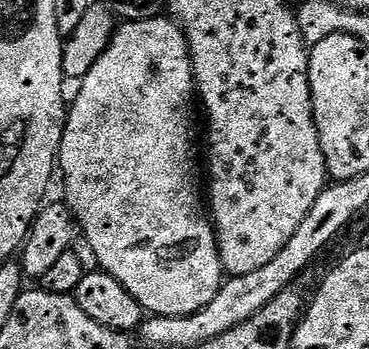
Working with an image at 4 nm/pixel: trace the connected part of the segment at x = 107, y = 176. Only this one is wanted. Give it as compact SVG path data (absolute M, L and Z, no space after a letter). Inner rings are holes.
M169 18L156 20L127 20L113 33L113 40L103 50L99 62L91 66L87 75L79 81L77 97L72 97L65 118L65 133L61 143L59 172L65 175L67 203L77 217L80 231L89 239L89 248L97 255L102 269L111 273L133 297L141 303L146 313L155 316L186 316L195 314L207 306L221 292L223 269L217 249L217 233L213 221L207 215L203 203L203 188L197 185L197 160L193 157L193 104L195 108L195 85L193 83L193 55L181 25Z

